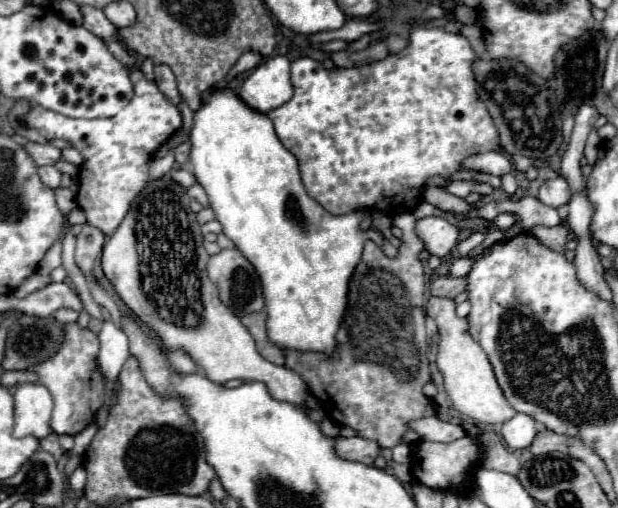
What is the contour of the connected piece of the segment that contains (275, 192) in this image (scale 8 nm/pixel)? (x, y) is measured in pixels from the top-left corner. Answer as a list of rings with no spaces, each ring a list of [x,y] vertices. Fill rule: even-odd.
[[[220,88],[204,100],[204,106],[194,116],[190,144],[192,172],[206,190],[210,208],[222,224],[222,232],[234,242],[236,250],[242,252],[260,276],[264,310],[268,316],[268,340],[282,350],[320,352],[330,356],[336,350],[336,334],[348,306],[350,278],[360,262],[362,246],[370,238],[368,232],[360,232],[358,228],[366,210],[356,210],[336,218],[312,200],[302,184],[296,156],[278,140],[270,118],[248,108],[236,92],[228,88]]]

